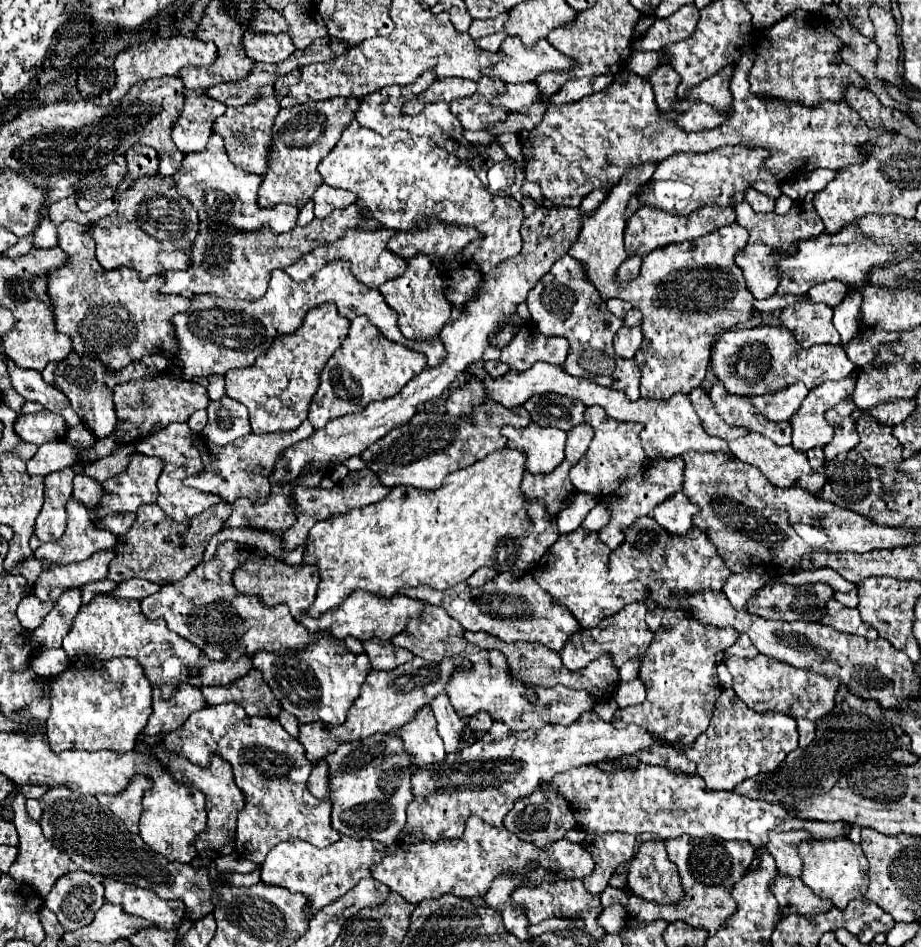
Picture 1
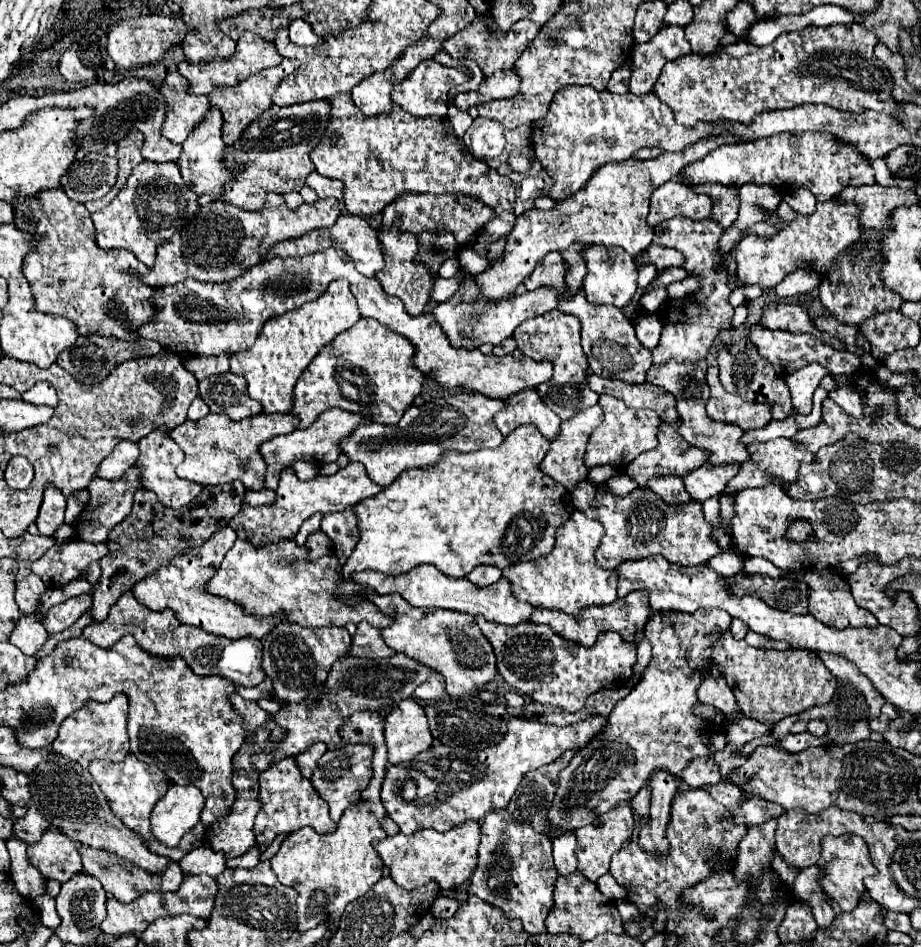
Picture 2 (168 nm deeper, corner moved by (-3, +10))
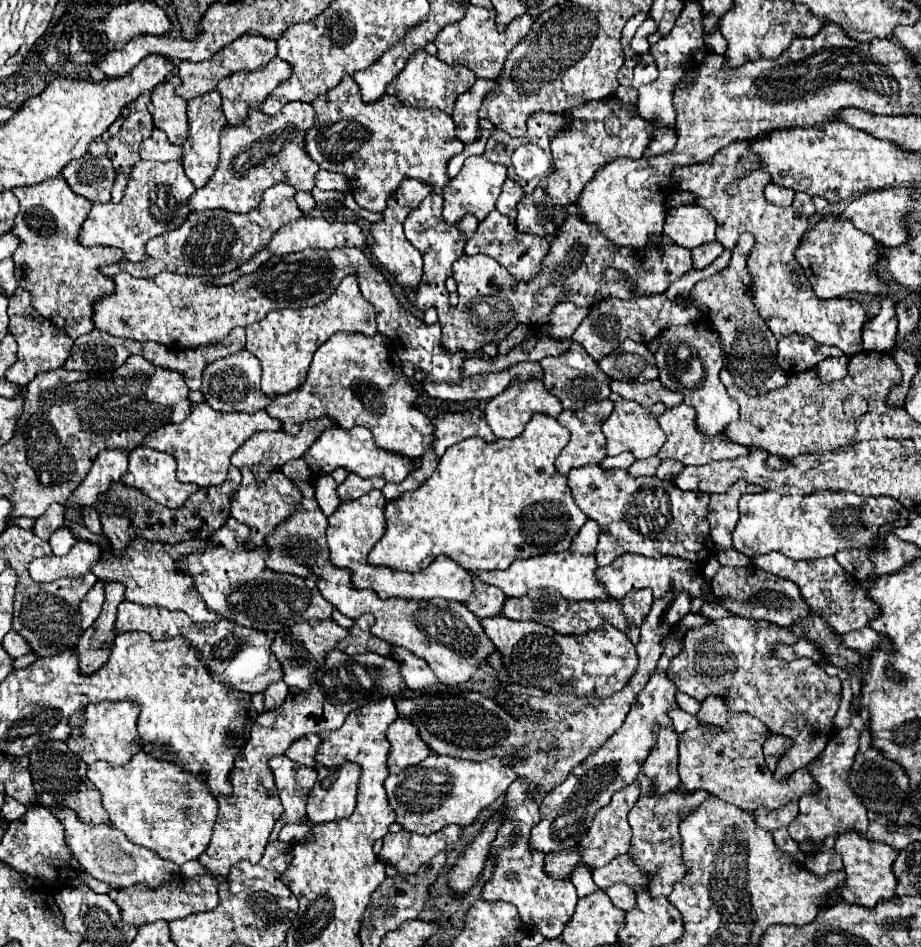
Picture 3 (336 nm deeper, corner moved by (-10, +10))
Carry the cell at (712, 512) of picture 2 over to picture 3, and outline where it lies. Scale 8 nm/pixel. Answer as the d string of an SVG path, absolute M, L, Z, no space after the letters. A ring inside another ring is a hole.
M739 479L735 485L731 485L731 489L727 493L711 495L707 521L711 527L711 539L715 541L715 545L719 545L723 549L733 547L731 533L733 533L740 517L739 509L737 509L739 499L745 493L757 493L757 491L763 491L763 488L760 485Z

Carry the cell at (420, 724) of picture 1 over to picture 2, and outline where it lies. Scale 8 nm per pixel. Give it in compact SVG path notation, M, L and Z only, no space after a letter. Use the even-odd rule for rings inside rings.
M414 697L402 699L386 717L386 745L388 745L388 761L402 763L416 757L432 747L434 737L428 729L426 709Z

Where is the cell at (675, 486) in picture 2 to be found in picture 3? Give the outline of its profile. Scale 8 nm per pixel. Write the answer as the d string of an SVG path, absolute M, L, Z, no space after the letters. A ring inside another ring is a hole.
M663 461L657 469L657 477L671 481L671 473L679 473L683 467L685 465L679 465L679 461Z

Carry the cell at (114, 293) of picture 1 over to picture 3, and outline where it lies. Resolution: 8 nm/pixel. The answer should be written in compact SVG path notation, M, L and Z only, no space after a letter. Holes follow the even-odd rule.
M63 177L19 187L13 189L13 193L21 203L13 227L15 237L21 241L19 249L13 253L19 287L29 291L31 305L55 327L65 329L71 339L91 333L93 301L113 291L113 281L101 275L99 267L103 263L121 261L121 251L109 247L83 247L77 241L77 233L89 215L91 203L77 193L71 193L71 187Z

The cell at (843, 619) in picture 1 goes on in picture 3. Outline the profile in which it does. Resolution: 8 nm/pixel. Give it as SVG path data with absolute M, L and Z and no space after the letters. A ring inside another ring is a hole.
M767 553L763 557L755 557L753 563L759 569L763 569L765 573L789 579L795 585L799 585L801 595L807 601L807 605L815 613L823 615L827 619L827 623L839 635L867 627L869 621L879 615L879 605L867 597L861 583L855 577L851 577L847 571L843 571L841 565L833 557L815 559L815 561L795 561L791 557L785 557L783 553Z

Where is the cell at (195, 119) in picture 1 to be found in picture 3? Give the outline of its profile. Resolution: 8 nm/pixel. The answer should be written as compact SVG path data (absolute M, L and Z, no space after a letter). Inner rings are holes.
M171 77L165 83L157 85L151 93L155 127L165 131L167 139L173 145L183 145L187 139L187 101L175 95L175 87L179 83L181 81L177 77Z

